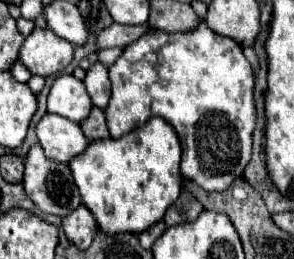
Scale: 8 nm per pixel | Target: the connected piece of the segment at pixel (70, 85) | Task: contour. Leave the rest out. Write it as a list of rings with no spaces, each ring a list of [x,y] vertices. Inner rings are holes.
[[[60,76],[48,94],[48,112],[64,116],[72,122],[82,122],[92,108],[92,100],[84,82],[70,76]]]

